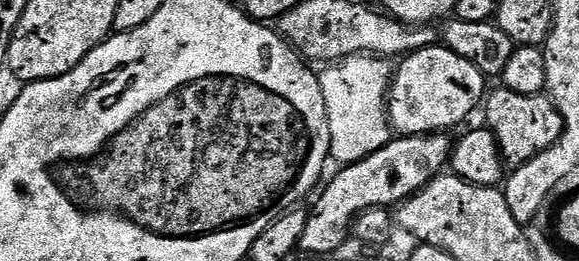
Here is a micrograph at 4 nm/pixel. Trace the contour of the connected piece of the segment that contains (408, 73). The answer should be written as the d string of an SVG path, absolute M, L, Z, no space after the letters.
M444 44L423 47L400 59L388 90L389 124L398 135L432 135L433 130L457 126L473 109L482 105L487 94L487 78L463 56L456 55Z

